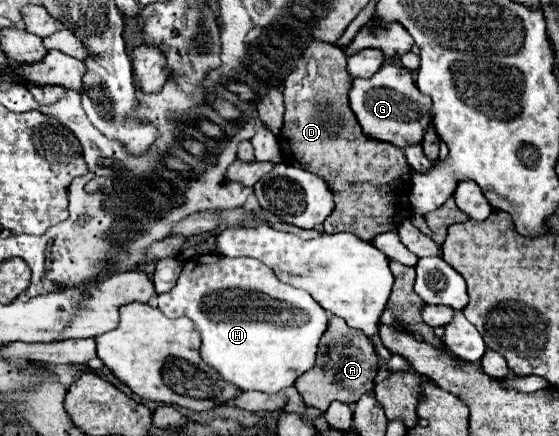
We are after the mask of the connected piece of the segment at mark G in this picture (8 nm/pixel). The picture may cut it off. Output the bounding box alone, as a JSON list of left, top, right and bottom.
[348,64,430,148]

